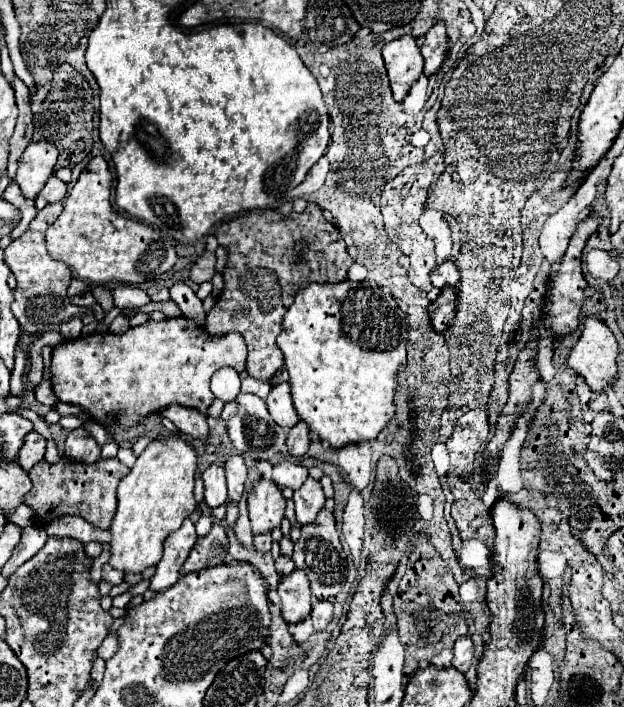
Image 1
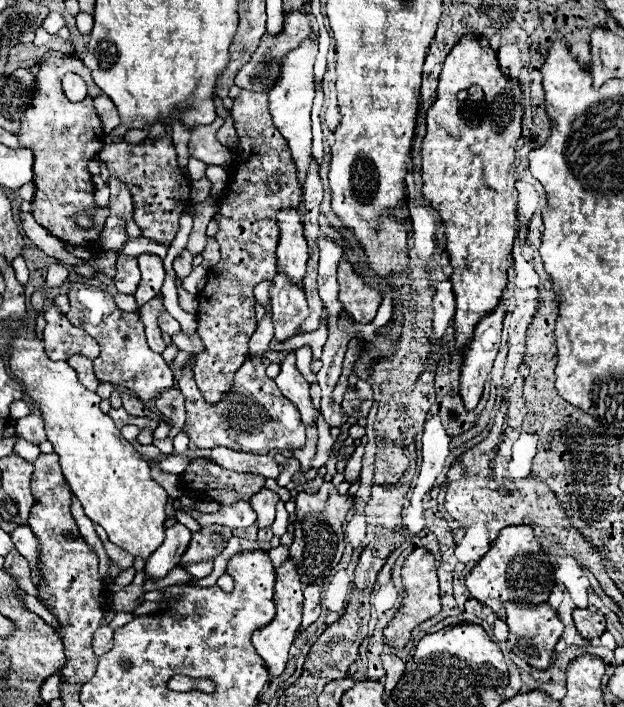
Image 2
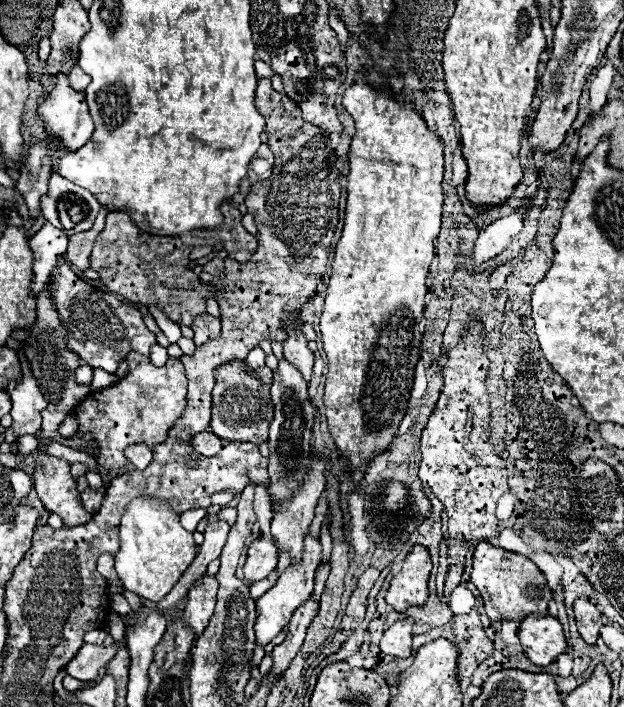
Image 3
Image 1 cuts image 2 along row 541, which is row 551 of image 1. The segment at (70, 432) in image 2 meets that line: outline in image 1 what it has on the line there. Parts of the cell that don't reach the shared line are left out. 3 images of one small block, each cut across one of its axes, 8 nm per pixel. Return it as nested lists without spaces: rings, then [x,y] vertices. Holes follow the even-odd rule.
[[[178,434],[156,438],[118,484],[118,510],[110,524],[110,566],[124,574],[138,574],[160,562],[164,540],[176,532],[196,508],[194,500],[196,452]]]

